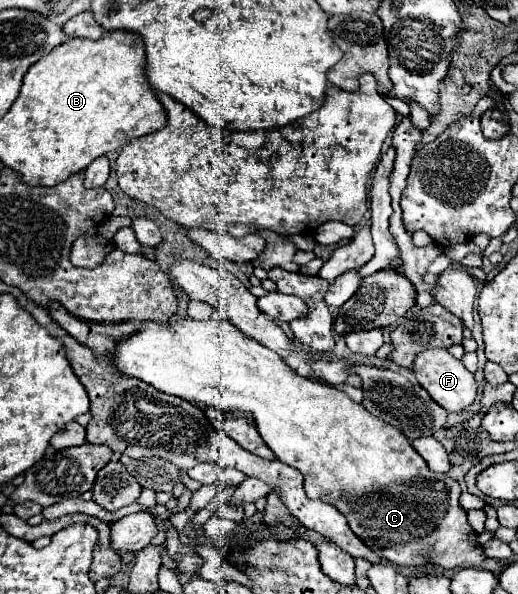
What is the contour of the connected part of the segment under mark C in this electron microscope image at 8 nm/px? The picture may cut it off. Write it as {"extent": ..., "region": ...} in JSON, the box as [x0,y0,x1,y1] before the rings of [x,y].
{"extent":[107,318,487,572],"region":[[[183,318],[183,320],[177,320],[175,324],[163,324],[163,322],[157,322],[157,320],[143,320],[141,322],[141,328],[137,332],[133,332],[131,336],[119,340],[111,352],[111,356],[107,356],[109,362],[115,366],[115,370],[121,374],[121,376],[131,376],[131,378],[139,378],[151,386],[155,386],[157,390],[165,392],[165,394],[173,394],[173,396],[179,396],[183,400],[189,400],[201,408],[205,406],[217,406],[221,410],[241,410],[241,412],[249,412],[253,414],[255,422],[257,422],[257,430],[261,434],[261,438],[265,440],[265,444],[273,450],[275,458],[279,458],[281,462],[297,468],[303,478],[305,478],[305,494],[309,498],[319,498],[327,504],[333,504],[337,508],[341,508],[341,514],[347,518],[349,522],[349,528],[375,552],[379,554],[381,558],[393,562],[393,564],[399,564],[399,566],[405,566],[405,568],[417,568],[421,572],[441,572],[441,570],[463,570],[463,568],[481,568],[487,560],[485,556],[485,550],[481,544],[477,544],[477,532],[469,526],[467,522],[467,512],[461,508],[459,504],[459,484],[445,476],[445,474],[435,474],[429,470],[427,462],[417,454],[417,450],[411,446],[409,438],[405,438],[397,428],[393,428],[391,424],[379,420],[377,416],[369,414],[365,410],[363,404],[355,404],[343,390],[335,388],[335,386],[327,386],[327,384],[319,384],[319,382],[313,382],[313,380],[307,380],[303,376],[299,376],[295,370],[291,370],[287,366],[287,362],[271,348],[259,344],[257,340],[249,338],[245,332],[241,332],[237,326],[233,326],[229,320],[215,320],[215,318],[209,318],[209,320],[193,320],[193,318]]]}

